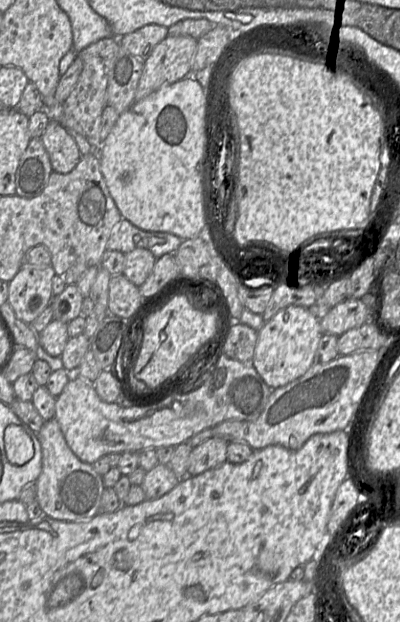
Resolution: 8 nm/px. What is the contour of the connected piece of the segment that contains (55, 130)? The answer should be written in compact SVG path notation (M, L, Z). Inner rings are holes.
M49 120L40 138L49 155L54 172L67 174L81 160L82 155L74 138L56 120Z

